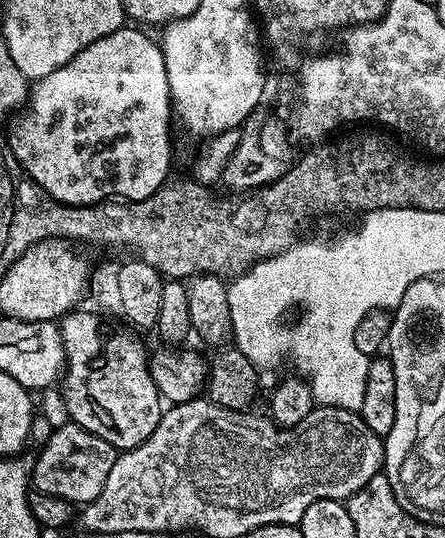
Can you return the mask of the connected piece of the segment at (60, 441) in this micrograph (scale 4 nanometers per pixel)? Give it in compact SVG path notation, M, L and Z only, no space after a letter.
M64 423L52 430L49 440L40 446L37 462L31 465L31 485L34 490L47 496L57 496L59 499L72 503L93 501L103 491L103 483L107 483L107 475L118 450L111 443L99 439L91 431L72 423Z

